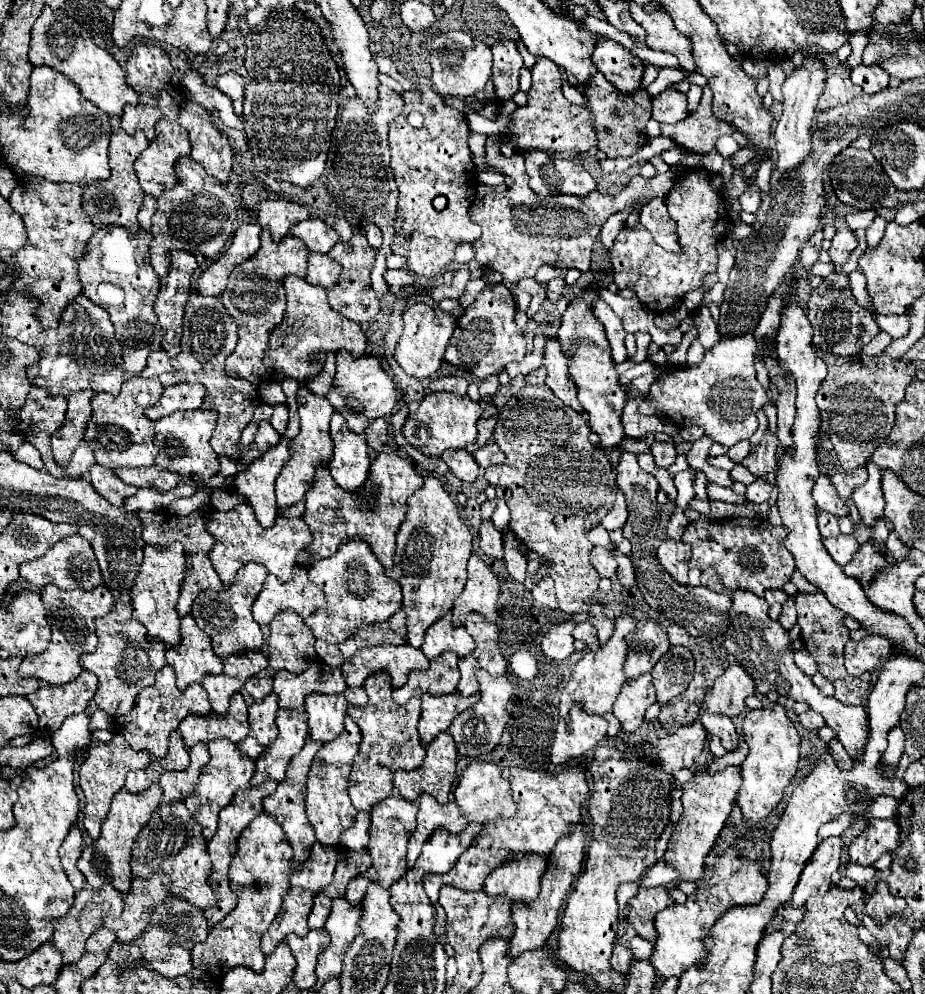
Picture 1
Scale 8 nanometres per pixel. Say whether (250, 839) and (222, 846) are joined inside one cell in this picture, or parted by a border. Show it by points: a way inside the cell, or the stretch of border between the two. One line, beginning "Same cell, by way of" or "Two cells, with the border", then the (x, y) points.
Two cells, with the border (214, 926), (228, 915), (237, 903), (236, 894), (230, 887), (228, 871), (230, 863), (234, 855), (236, 855), (238, 837), (263, 812)

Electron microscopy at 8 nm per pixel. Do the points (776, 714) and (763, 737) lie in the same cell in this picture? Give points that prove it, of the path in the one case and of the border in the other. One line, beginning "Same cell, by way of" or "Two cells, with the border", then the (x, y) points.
Same cell, by way of (765, 726)

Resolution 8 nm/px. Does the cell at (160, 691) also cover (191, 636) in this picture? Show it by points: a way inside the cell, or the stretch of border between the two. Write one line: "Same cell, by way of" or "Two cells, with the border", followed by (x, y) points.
Two cells, with the border (167, 664), (174, 668), (177, 677), (176, 685), (182, 691), (189, 686), (193, 686), (194, 683), (202, 684)

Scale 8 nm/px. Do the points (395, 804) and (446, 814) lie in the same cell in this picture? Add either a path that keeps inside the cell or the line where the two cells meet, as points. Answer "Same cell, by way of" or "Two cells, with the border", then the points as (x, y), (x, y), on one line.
Two cells, with the border (409, 868), (407, 844), (409, 844), (409, 840), (412, 838), (413, 832), (417, 827), (418, 806), (416, 801)

